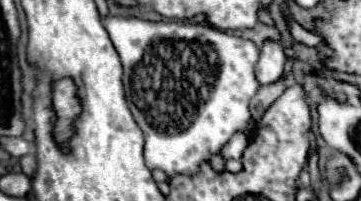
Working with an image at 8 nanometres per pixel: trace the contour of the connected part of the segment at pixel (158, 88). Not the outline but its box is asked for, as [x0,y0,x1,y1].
[101,16,261,178]

